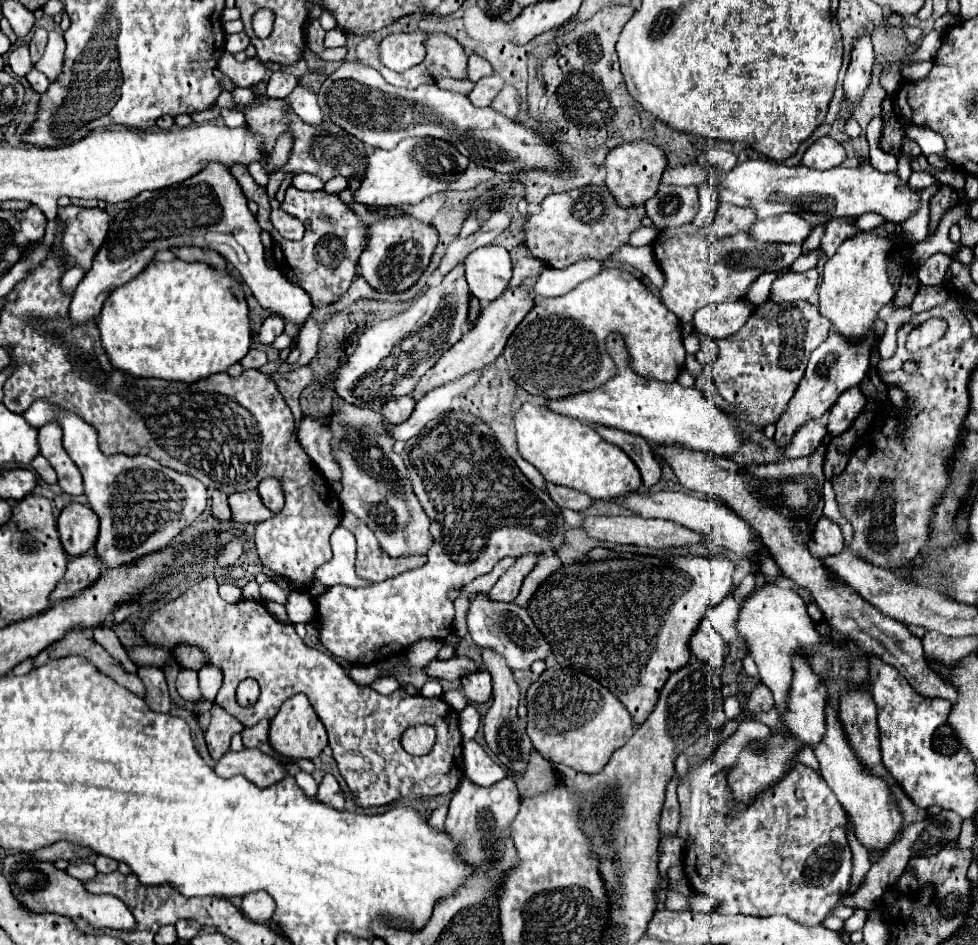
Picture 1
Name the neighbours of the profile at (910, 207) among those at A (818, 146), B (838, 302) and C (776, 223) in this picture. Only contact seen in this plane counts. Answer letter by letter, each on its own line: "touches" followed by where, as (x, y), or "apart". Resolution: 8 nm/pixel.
A: touches (820, 169)
B: touches (894, 223)
C: touches (788, 212)

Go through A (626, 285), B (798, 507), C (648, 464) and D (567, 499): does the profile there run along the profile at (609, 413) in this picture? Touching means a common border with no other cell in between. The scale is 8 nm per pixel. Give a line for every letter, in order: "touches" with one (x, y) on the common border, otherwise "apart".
A: touches (615, 369)
B: touches (690, 449)
C: touches (627, 432)
D: apart

